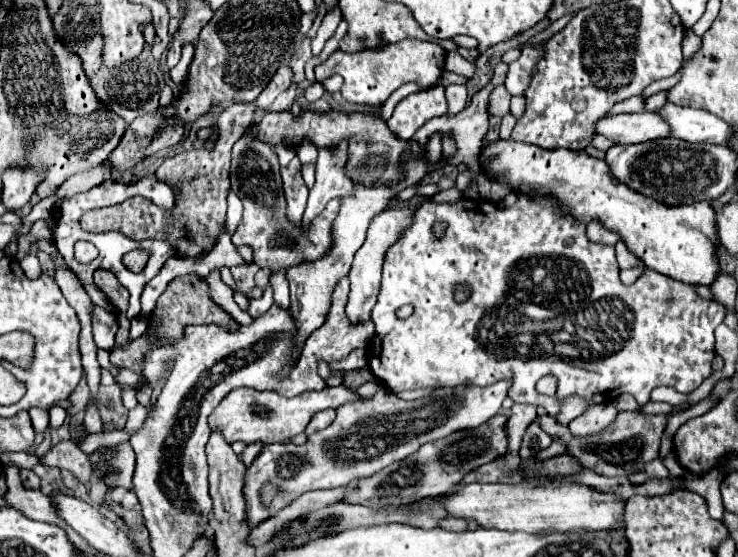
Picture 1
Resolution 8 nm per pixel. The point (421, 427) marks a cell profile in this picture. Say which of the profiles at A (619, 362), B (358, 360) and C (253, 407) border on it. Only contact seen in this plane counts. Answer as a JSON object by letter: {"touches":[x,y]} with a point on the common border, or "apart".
{"A":{"touches":[479,385]},"B":"apart","C":{"touches":[345,402]}}

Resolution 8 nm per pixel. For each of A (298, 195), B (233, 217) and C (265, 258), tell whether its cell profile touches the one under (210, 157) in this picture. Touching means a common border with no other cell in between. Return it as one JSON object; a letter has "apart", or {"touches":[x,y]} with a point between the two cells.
{"A":"apart","B":{"touches":[227,207]},"C":{"touches":[230,160]}}

